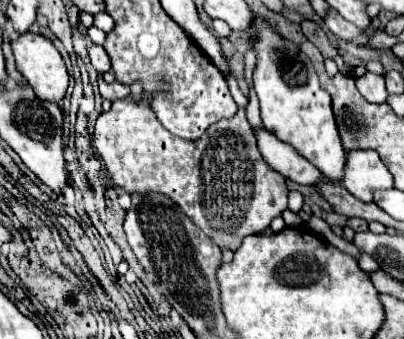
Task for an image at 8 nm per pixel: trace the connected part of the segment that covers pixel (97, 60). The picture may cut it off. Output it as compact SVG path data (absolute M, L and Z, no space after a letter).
M88 45L88 53L90 53L90 61L92 61L92 67L98 71L98 73L106 73L110 71L110 59L108 59L108 53L98 47L98 45Z

